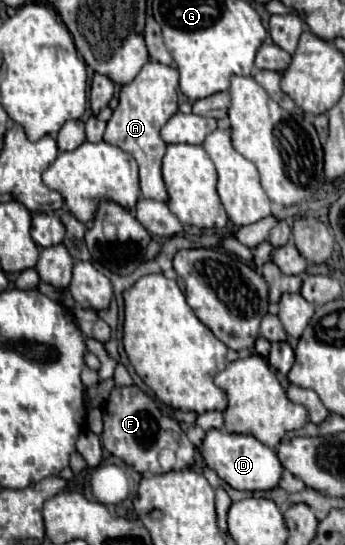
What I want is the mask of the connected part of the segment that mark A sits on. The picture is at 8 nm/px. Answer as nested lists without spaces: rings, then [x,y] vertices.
[[[147,62],[133,82],[121,86],[119,106],[113,110],[113,116],[109,118],[103,136],[105,142],[119,146],[121,150],[129,152],[137,160],[141,194],[145,198],[159,200],[159,202],[169,200],[165,182],[161,178],[161,160],[165,156],[167,144],[161,140],[159,130],[177,112],[177,82],[179,82],[177,68],[159,62]]]

